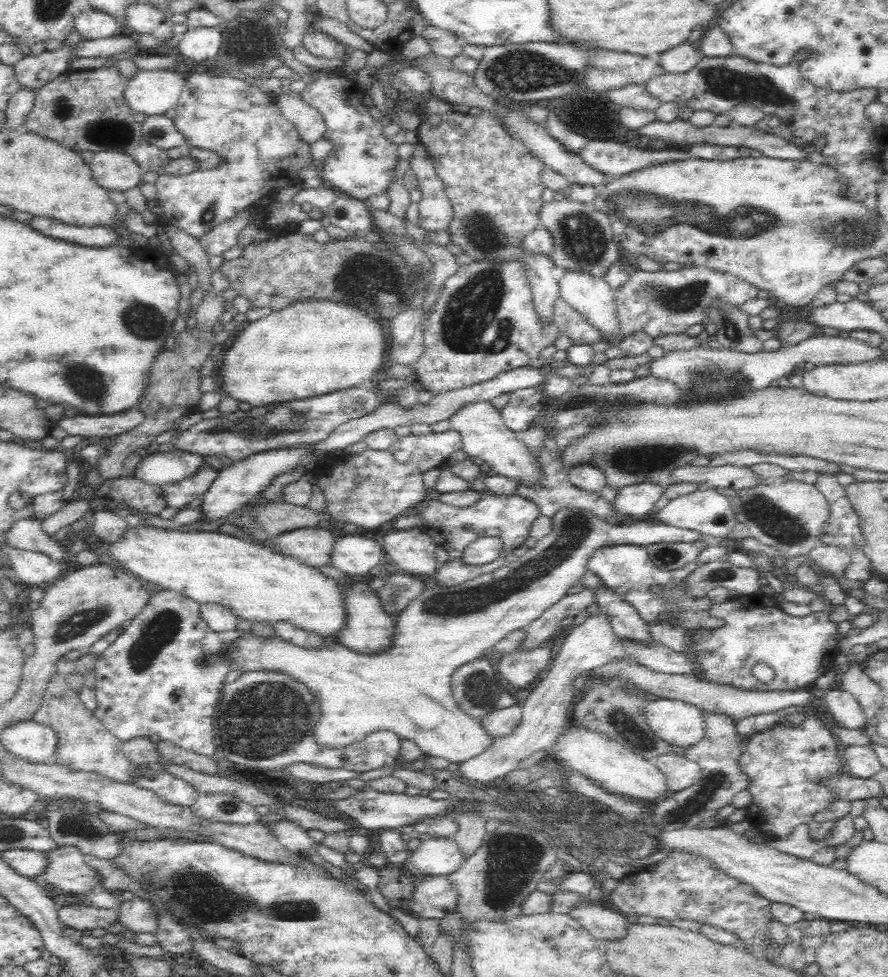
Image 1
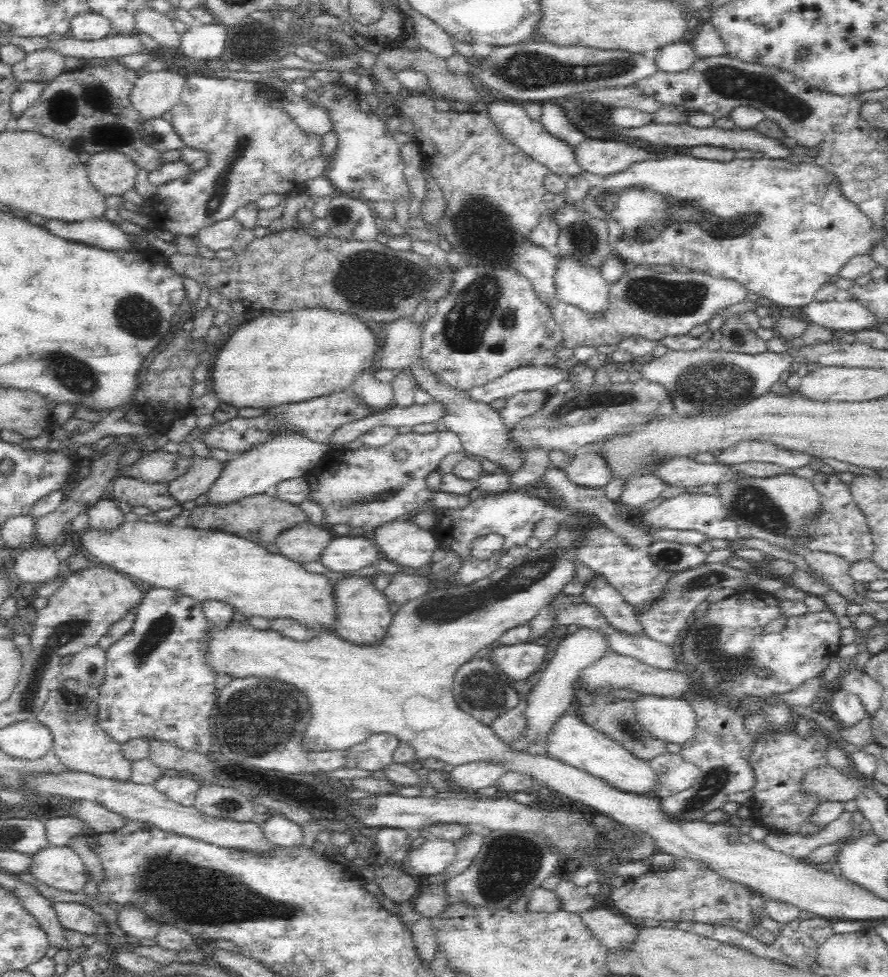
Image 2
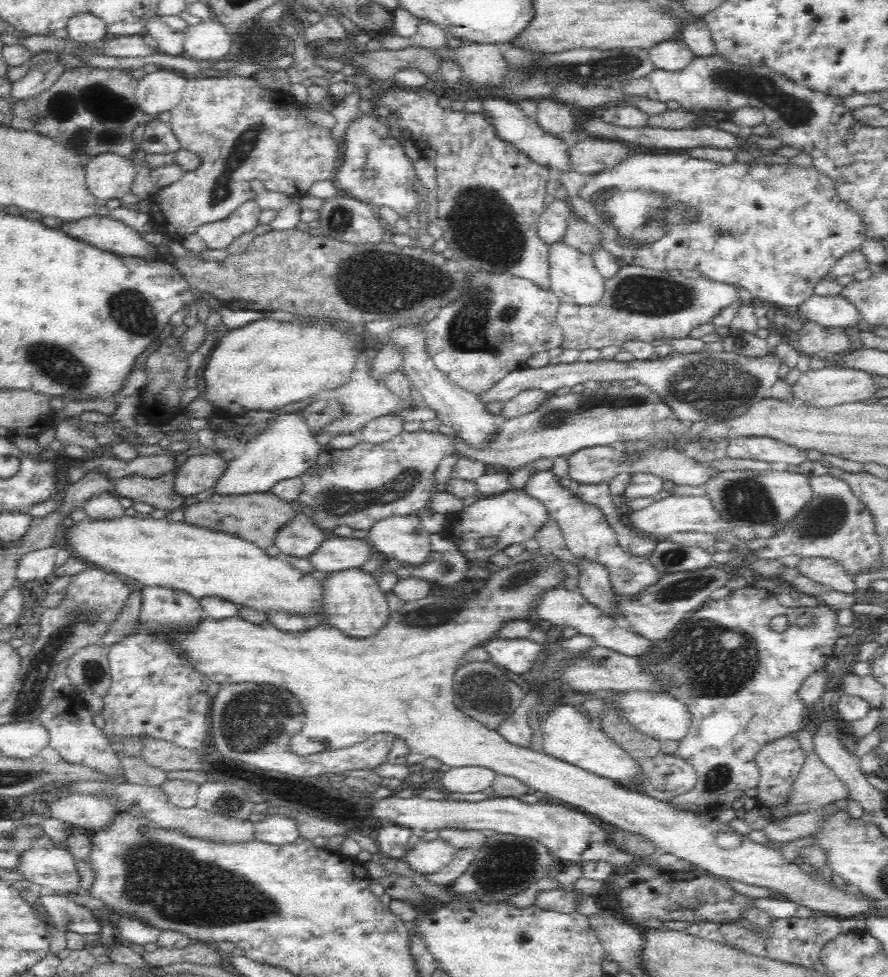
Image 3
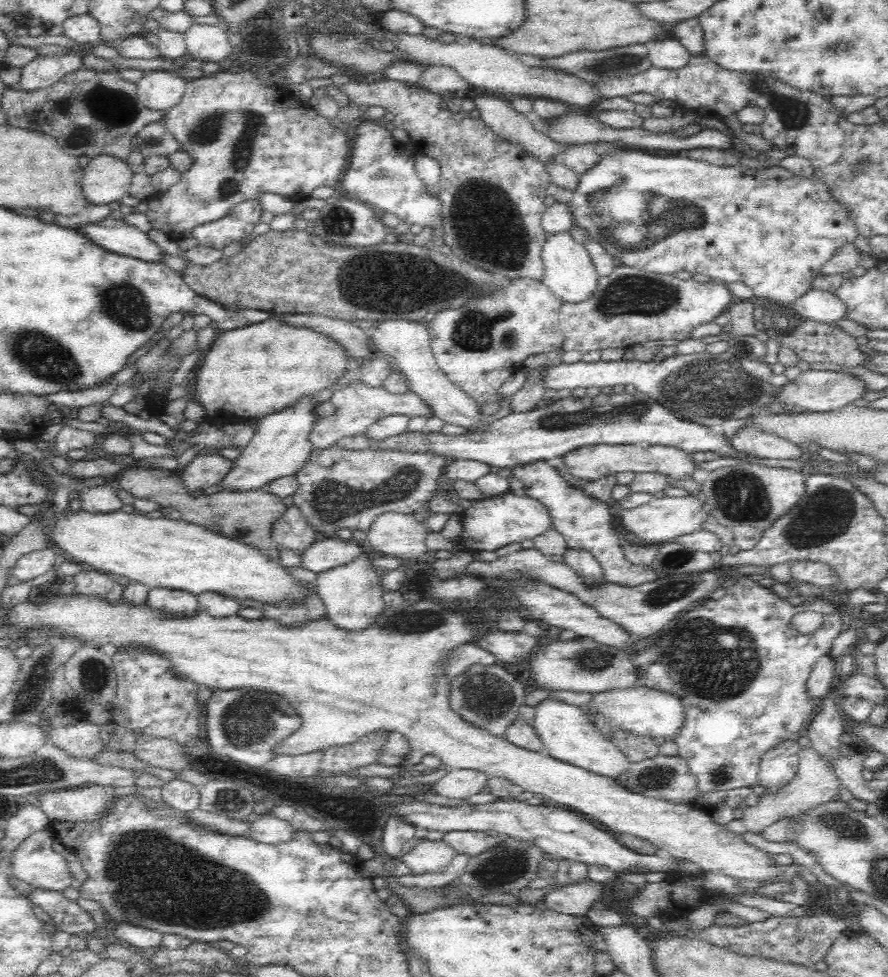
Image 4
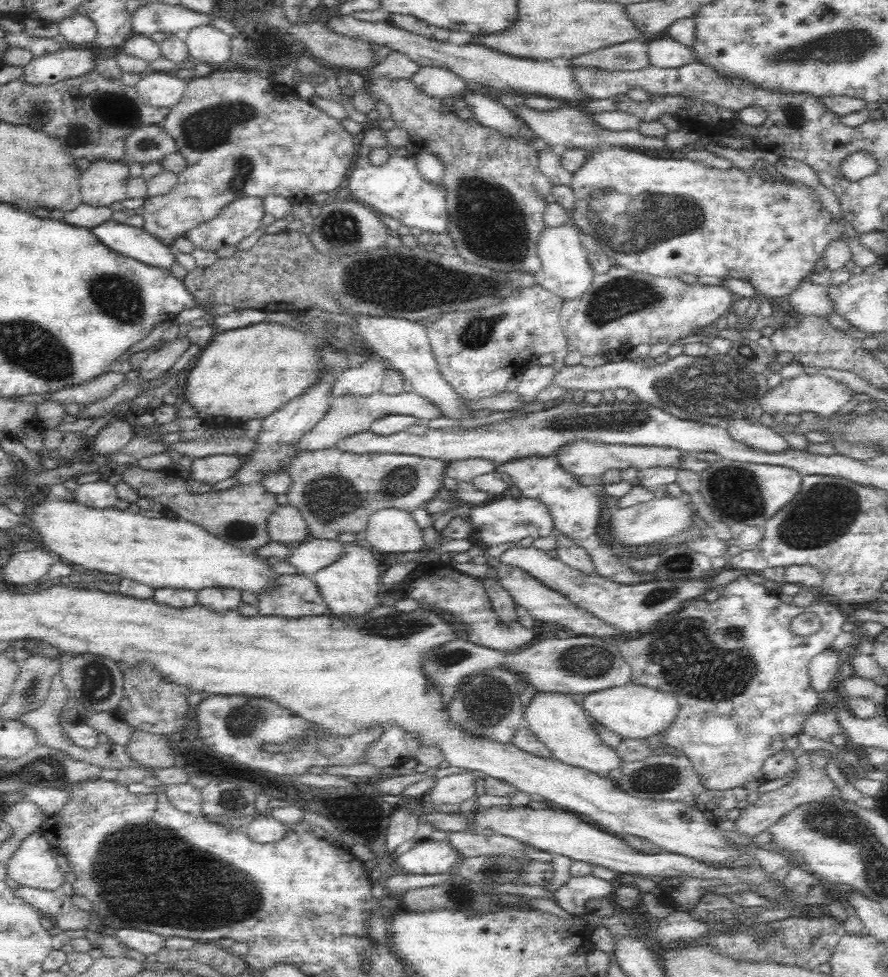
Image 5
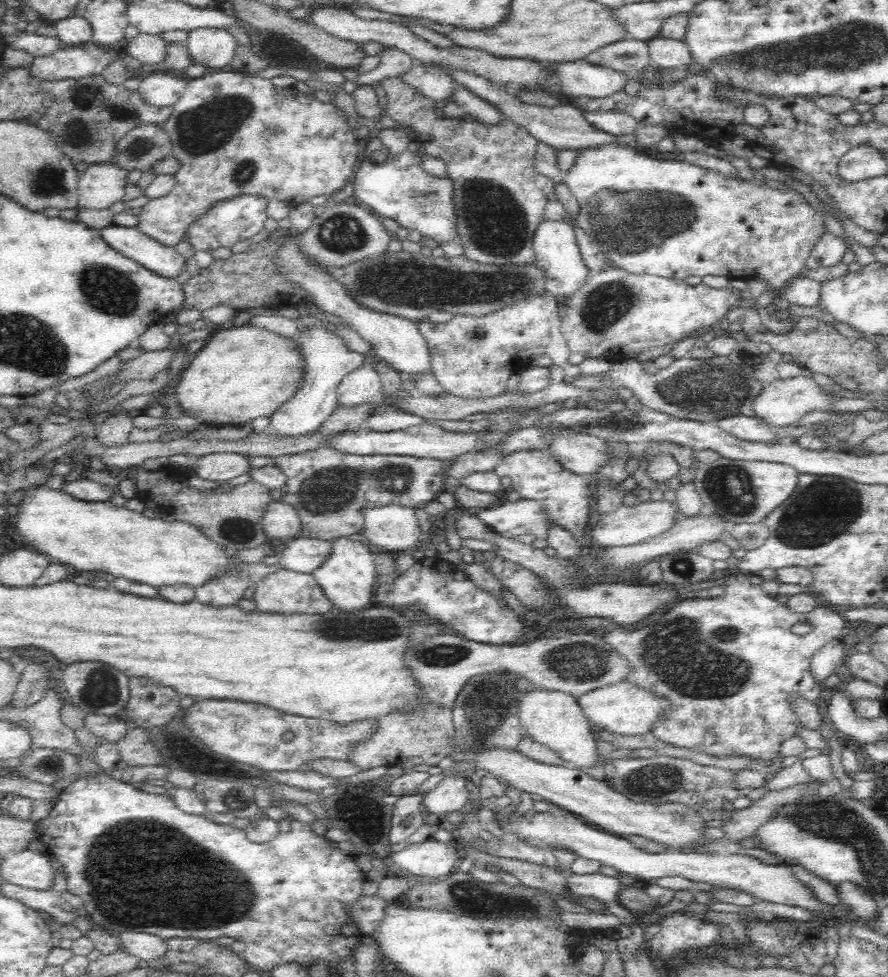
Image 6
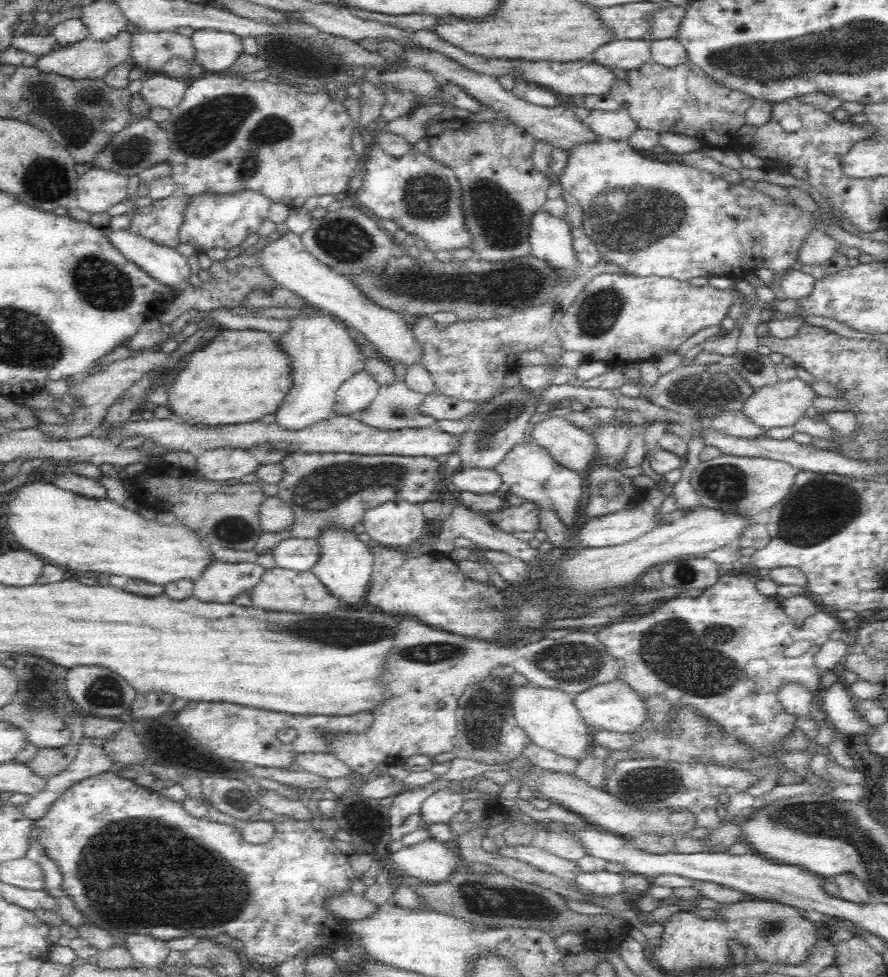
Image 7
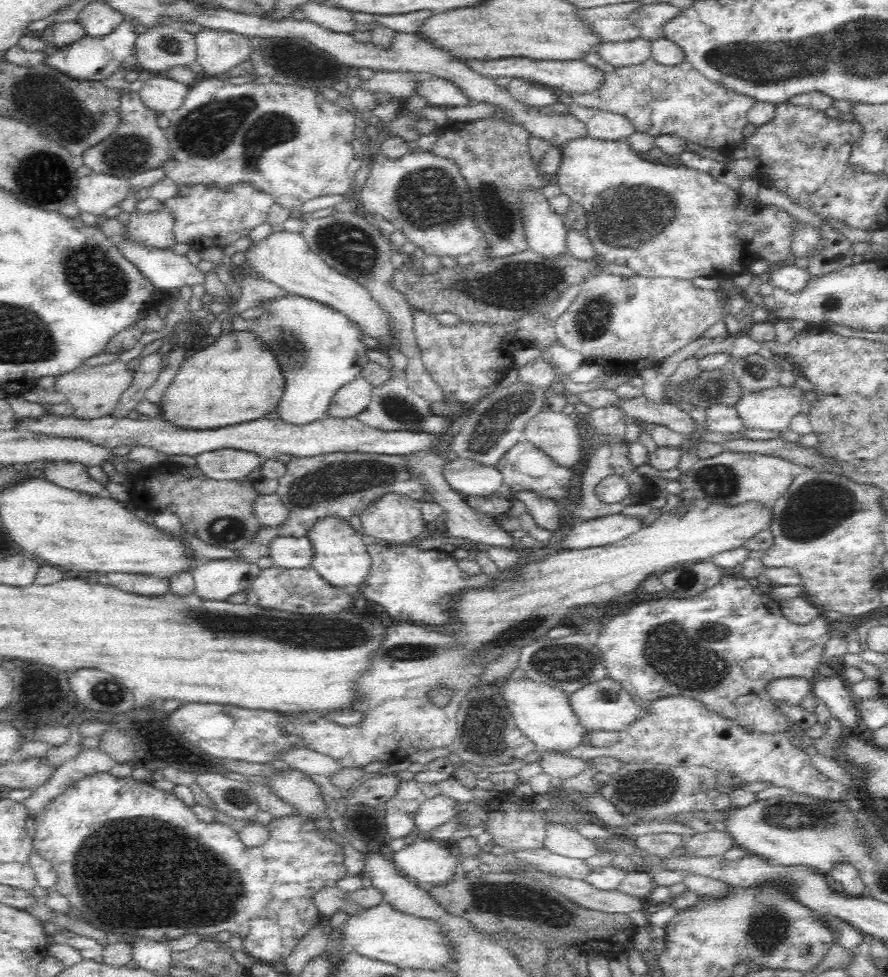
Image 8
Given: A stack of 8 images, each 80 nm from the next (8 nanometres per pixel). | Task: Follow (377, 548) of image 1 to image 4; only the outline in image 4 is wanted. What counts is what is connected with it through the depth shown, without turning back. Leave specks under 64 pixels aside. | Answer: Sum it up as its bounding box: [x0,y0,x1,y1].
[298,536,364,574]

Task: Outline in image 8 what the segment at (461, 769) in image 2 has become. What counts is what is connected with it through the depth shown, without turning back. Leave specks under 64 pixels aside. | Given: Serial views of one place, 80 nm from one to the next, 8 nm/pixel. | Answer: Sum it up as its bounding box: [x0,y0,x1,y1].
[414,796,457,836]

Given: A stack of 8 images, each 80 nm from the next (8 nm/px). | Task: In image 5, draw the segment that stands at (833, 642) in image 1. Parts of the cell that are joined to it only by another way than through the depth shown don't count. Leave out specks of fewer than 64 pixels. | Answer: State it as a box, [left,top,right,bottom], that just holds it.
[612,576,850,791]

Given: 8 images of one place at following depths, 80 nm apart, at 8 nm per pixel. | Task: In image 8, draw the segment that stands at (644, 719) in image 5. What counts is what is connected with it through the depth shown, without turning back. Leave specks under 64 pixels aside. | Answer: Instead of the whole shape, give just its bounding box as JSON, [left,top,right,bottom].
[568,677,639,733]

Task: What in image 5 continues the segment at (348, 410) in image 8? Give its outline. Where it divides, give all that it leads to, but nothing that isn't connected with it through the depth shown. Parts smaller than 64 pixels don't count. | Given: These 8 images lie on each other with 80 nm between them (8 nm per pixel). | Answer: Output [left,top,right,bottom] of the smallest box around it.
[333,357,388,397]

